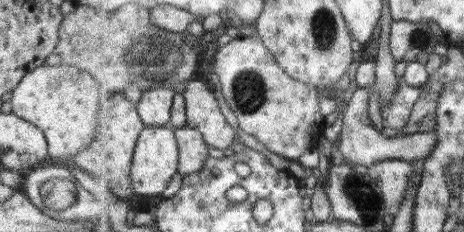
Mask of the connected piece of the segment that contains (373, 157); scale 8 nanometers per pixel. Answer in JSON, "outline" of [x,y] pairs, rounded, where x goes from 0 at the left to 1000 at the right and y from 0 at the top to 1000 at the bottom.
{"outline":[[[774,379],[761,401],[741,483],[737,513],[737,560],[731,578],[733,647],[741,672],[741,703],[763,711],[784,711],[793,724],[845,681],[862,681],[892,698],[892,690],[918,690],[931,672],[933,647],[946,616],[942,565],[935,569],[899,569],[897,578],[858,578],[856,586],[832,586],[815,560],[802,530],[791,470],[797,466],[797,401],[806,379]]]}

